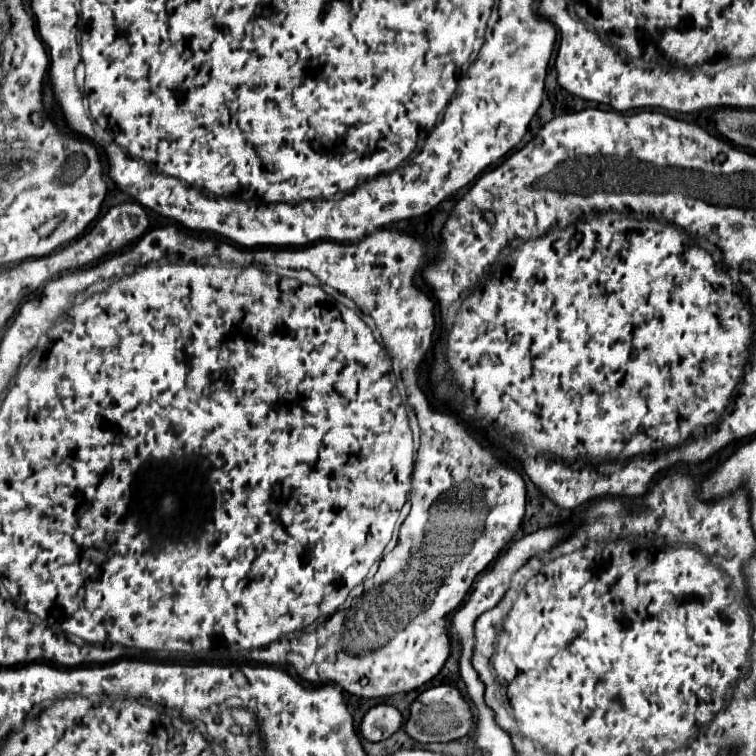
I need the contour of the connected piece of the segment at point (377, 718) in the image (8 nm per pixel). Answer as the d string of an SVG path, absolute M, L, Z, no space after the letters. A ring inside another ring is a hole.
M376 705L372 707L362 723L360 723L360 733L368 741L382 741L392 737L400 727L402 727L402 713L392 707L392 705Z

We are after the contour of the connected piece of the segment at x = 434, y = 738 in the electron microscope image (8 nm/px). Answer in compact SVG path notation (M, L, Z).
M438 685L418 695L418 699L410 707L410 717L404 729L418 743L448 743L466 737L472 731L472 725L474 717L462 693L454 685Z

